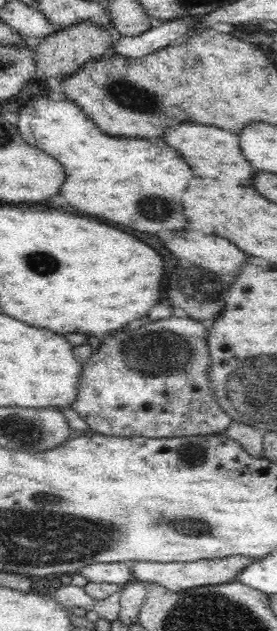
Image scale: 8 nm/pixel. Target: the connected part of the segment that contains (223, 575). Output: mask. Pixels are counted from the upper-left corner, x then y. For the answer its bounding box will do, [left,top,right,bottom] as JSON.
[130,556,255,592]

